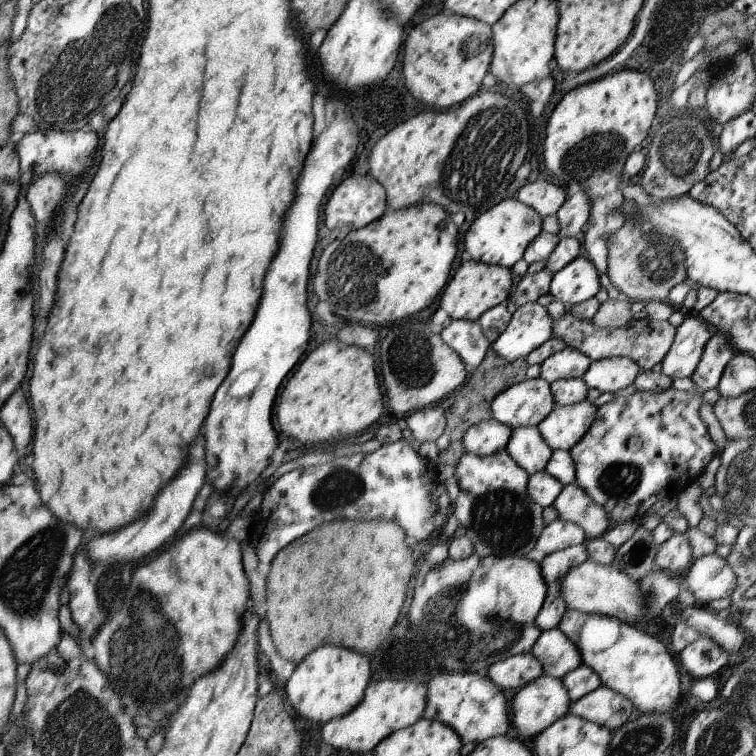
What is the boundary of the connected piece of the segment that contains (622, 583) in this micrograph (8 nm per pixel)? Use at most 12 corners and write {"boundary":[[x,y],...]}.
{"boundary":[[588,560],[561,578],[567,609],[638,626],[638,582]]}

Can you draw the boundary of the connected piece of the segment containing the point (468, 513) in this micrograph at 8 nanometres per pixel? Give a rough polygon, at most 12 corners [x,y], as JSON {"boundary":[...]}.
{"boundary":[[506,449],[465,452],[451,513],[479,557],[525,557],[546,526]]}

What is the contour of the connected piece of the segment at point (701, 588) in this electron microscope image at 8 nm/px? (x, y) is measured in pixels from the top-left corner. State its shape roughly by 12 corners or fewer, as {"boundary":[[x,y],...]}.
{"boundary":[[711,553],[692,562],[684,587],[697,604],[731,597],[736,574]]}

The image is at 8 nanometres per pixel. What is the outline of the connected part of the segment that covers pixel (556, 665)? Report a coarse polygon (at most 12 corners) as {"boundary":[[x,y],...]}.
{"boundary":[[558,629],[542,631],[531,654],[543,675],[562,679],[581,663]]}

